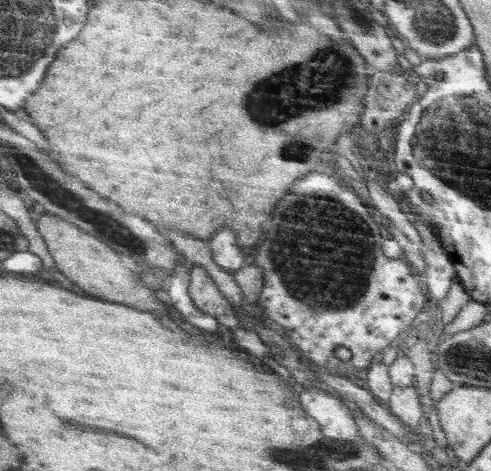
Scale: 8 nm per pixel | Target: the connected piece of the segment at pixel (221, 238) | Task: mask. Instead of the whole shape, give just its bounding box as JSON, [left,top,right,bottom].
[211,228,250,270]

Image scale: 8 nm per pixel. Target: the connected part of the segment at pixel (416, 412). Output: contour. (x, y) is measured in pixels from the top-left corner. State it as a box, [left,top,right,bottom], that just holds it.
[388,384,425,438]

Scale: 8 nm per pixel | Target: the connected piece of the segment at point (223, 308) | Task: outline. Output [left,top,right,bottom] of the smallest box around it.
[190,265,248,330]

